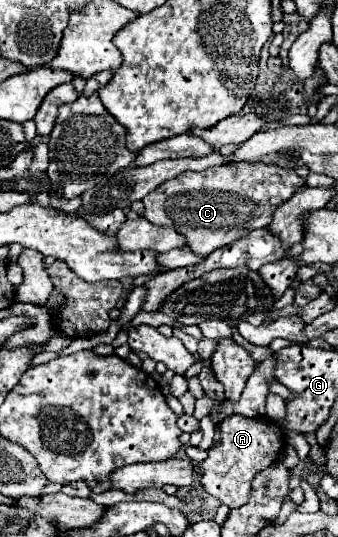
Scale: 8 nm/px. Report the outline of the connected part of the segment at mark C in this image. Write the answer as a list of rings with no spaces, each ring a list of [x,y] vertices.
[[[228,162],[206,172],[182,172],[182,176],[166,180],[144,198],[144,216],[156,226],[176,228],[194,254],[208,256],[254,228],[266,228],[276,208],[302,186],[306,186],[304,178],[276,164]]]

